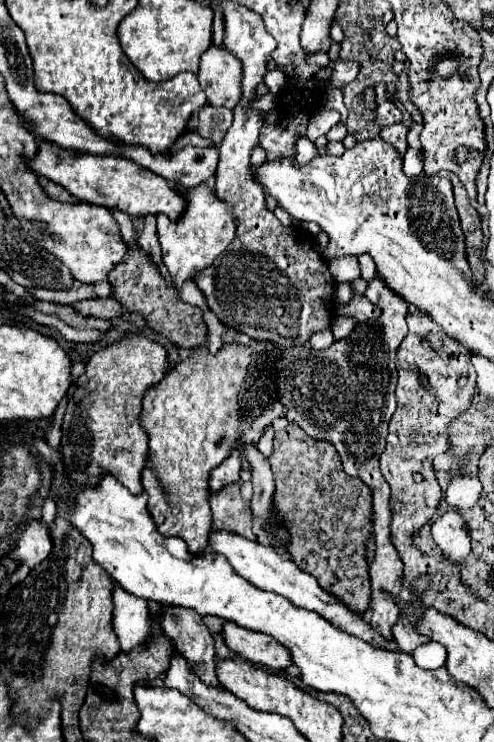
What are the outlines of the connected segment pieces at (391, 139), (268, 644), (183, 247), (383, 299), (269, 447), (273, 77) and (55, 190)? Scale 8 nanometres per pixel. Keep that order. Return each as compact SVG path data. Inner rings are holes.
M401 123L381 129L379 137L381 137L383 141L387 141L389 145L393 145L393 147L401 153L401 157L405 155L405 151L407 151L407 129L405 129Z
M223 621L223 637L227 647L235 655L255 665L263 665L275 671L281 671L287 665L291 665L287 649L283 649L283 645L279 645L273 637L249 629L239 629L239 625L231 625L229 621Z
M177 185L177 189L189 201L187 211L183 213L183 217L179 221L169 221L163 215L159 215L157 217L157 235L159 235L159 243L163 249L163 263L173 279L173 285L177 289L181 289L185 281L197 277L203 269L207 269L207 265L213 265L215 257L219 257L219 253L223 253L223 249L227 249L227 245L233 241L235 217L233 217L233 211L229 209L229 205L219 201L215 191L205 185L197 185L193 189L185 189L185 187Z
M373 277L367 289L367 299L383 309L379 321L373 323L373 335L351 335L345 341L335 341L329 349L315 351L309 345L285 349L285 355L277 361L277 391L283 405L289 405L287 419L303 427L311 437L329 441L341 455L343 469L351 477L361 477L373 491L375 509L375 563L369 569L371 575L371 627L381 637L391 637L391 625L399 619L399 607L391 595L401 593L401 569L403 563L389 541L389 485L379 471L379 455L385 449L387 425L395 411L395 385L397 365L395 351L407 335L405 317L409 313L407 303L397 293L391 293L383 285L381 277Z
M267 427L261 441L257 443L257 449L265 455L265 457L271 457L273 453L273 427Z
M278 69L269 71L265 75L264 83L272 94L278 95L286 88L286 76Z
M39 177L39 183L41 183L41 187L45 189L45 193L51 197L51 199L57 199L57 201L67 201L67 203L75 203L77 199L75 197L71 197L71 193L67 193L63 187L59 187L59 185L55 185L53 181L47 181L47 177Z

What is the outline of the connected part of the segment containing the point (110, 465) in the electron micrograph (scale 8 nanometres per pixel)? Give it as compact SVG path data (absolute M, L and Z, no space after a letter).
M125 333L119 341L101 347L87 361L85 373L77 379L77 389L73 393L73 403L77 411L67 411L63 417L63 455L67 473L77 483L95 485L103 475L111 473L121 485L125 485L131 493L143 491L141 471L147 465L147 433L141 427L141 399L149 385L155 385L163 379L167 371L167 351L157 341L151 341L143 333Z

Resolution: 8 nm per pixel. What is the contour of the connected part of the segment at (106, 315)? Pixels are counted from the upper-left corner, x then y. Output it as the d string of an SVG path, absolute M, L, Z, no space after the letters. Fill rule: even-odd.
M107 297L107 299L87 299L87 301L79 301L77 309L81 315L95 315L101 319L111 319L111 317L119 317L123 313L127 313L115 299Z

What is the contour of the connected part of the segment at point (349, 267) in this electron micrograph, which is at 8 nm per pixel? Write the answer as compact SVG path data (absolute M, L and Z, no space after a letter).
M355 256L335 257L329 259L327 265L336 283L351 283L360 278L361 267L359 267L358 258Z

